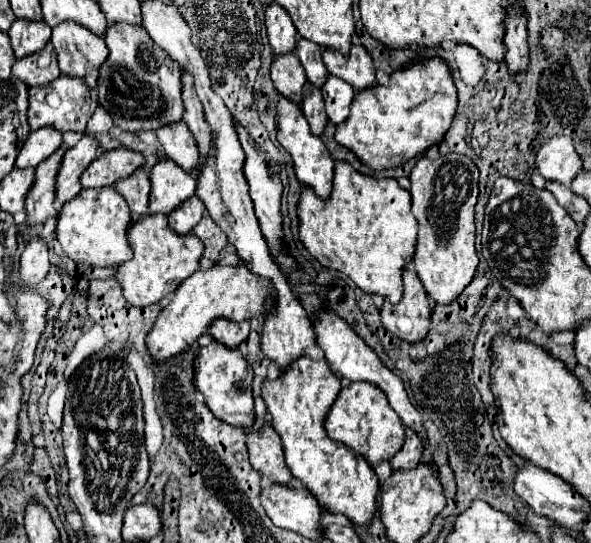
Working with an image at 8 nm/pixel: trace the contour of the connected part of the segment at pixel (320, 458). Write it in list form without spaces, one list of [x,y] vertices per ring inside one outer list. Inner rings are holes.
[[[299,358],[291,370],[277,380],[263,384],[263,398],[271,412],[271,424],[283,440],[285,462],[291,474],[319,500],[321,508],[331,514],[343,514],[353,524],[365,526],[377,512],[379,478],[371,464],[343,444],[333,442],[325,432],[325,418],[339,394],[339,378],[331,372],[325,358]]]

